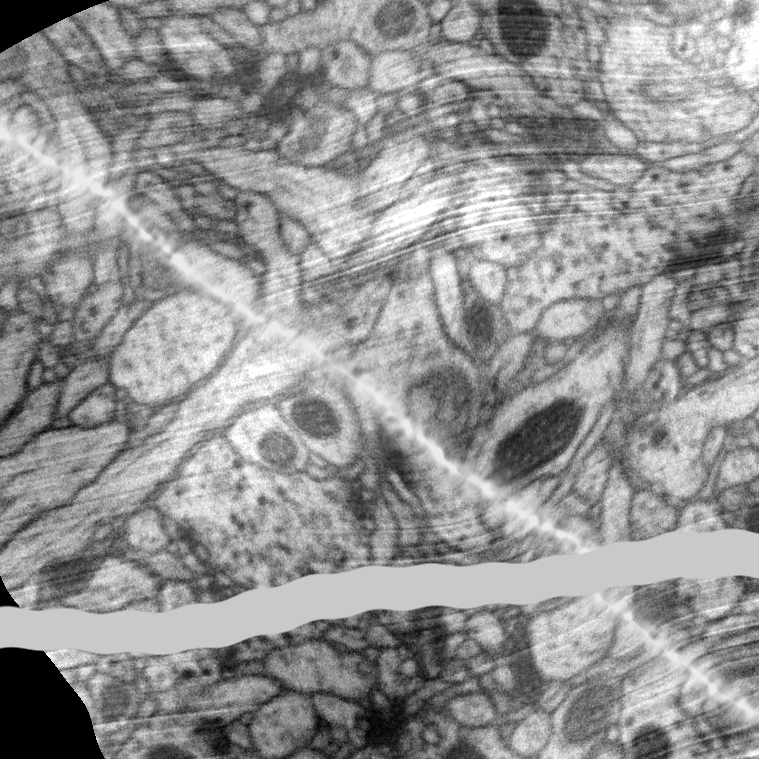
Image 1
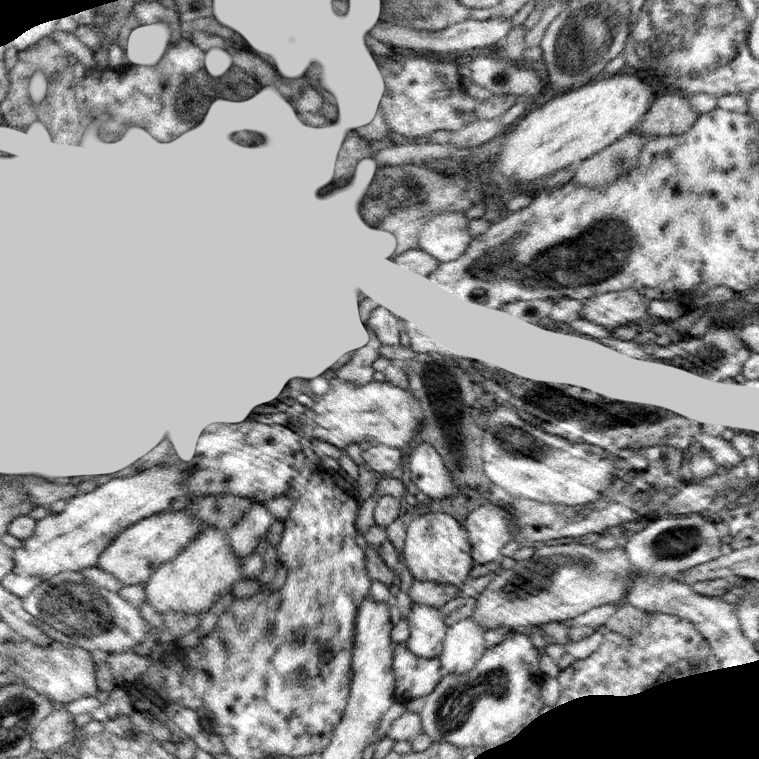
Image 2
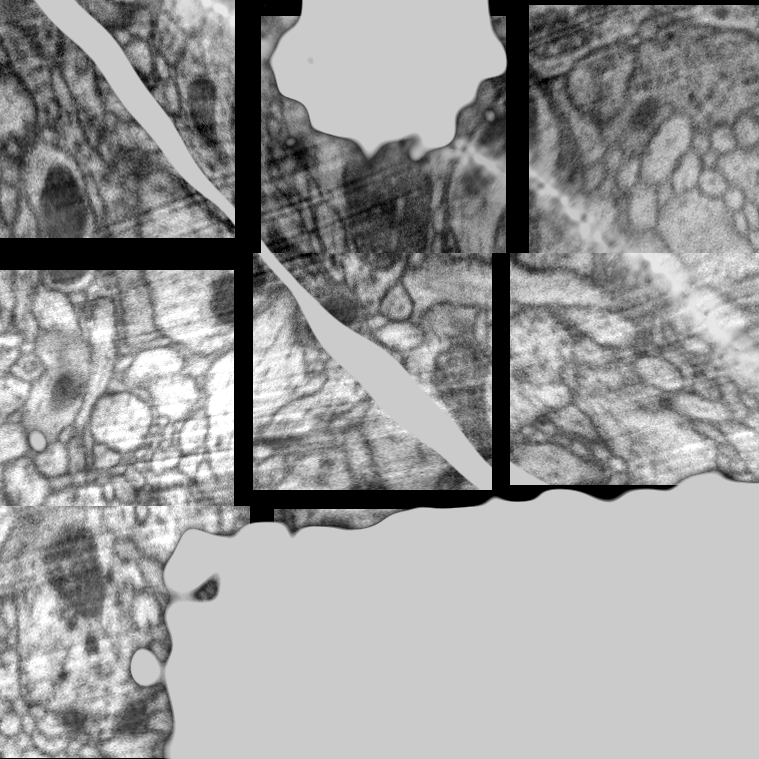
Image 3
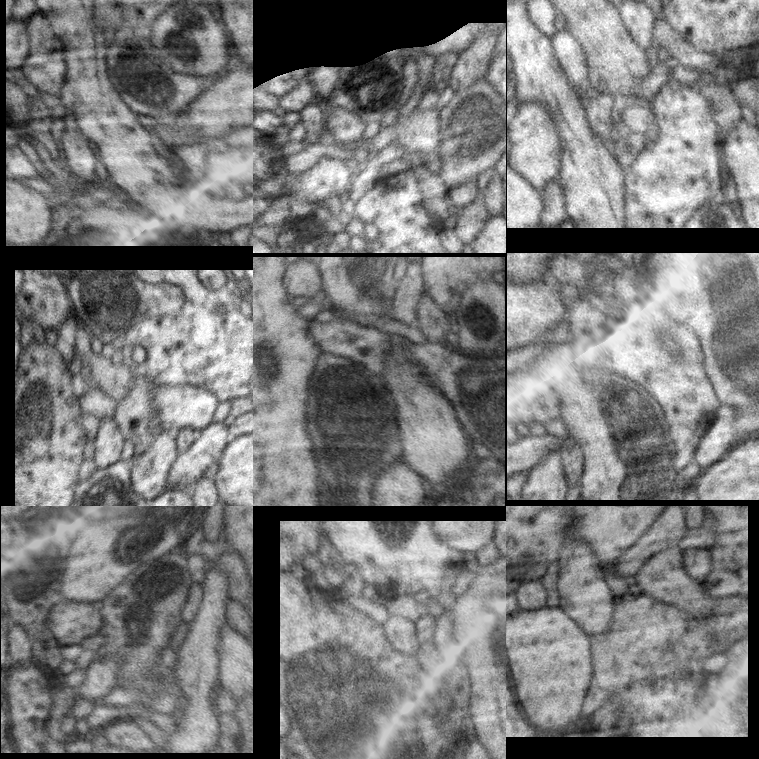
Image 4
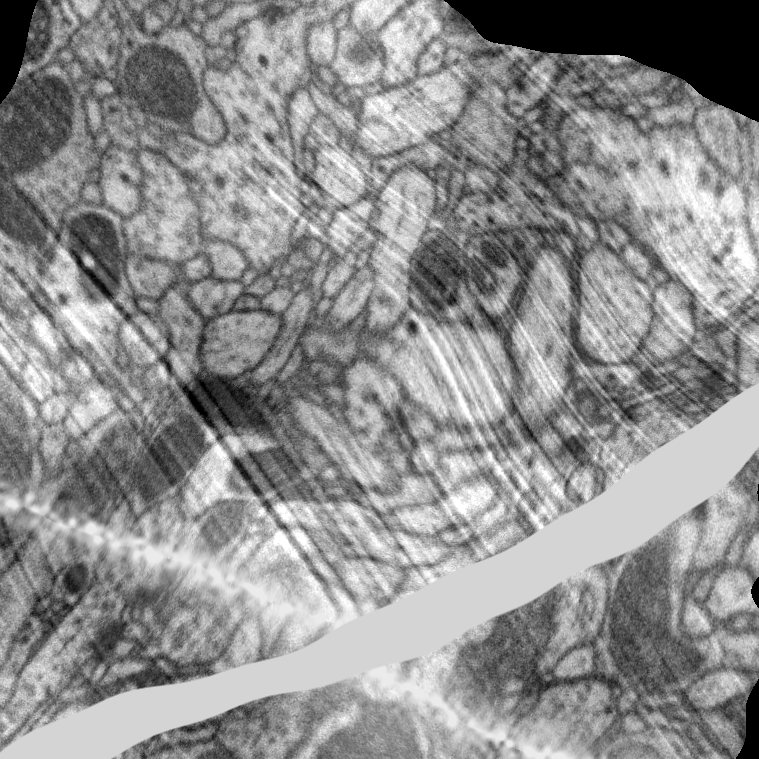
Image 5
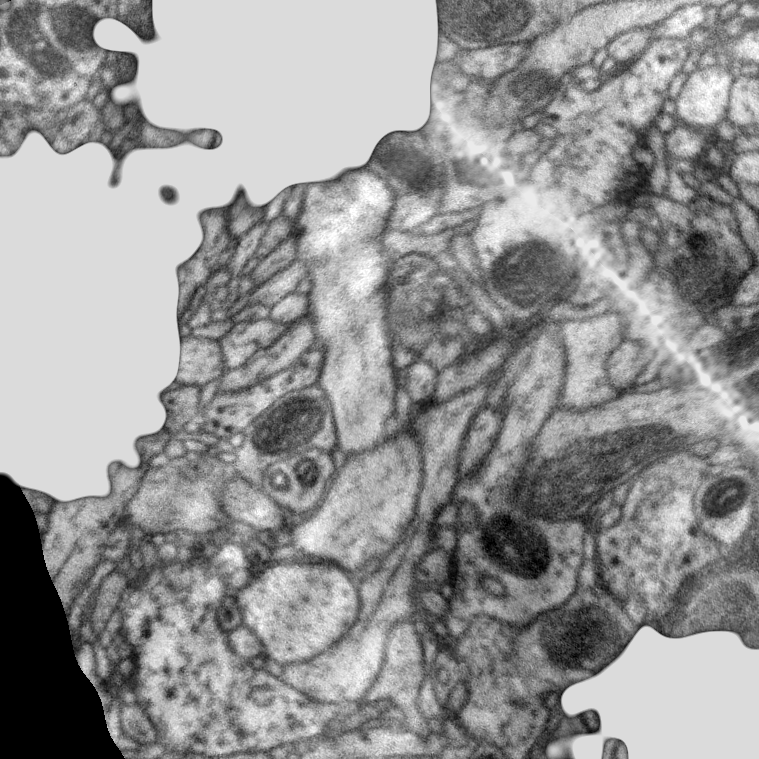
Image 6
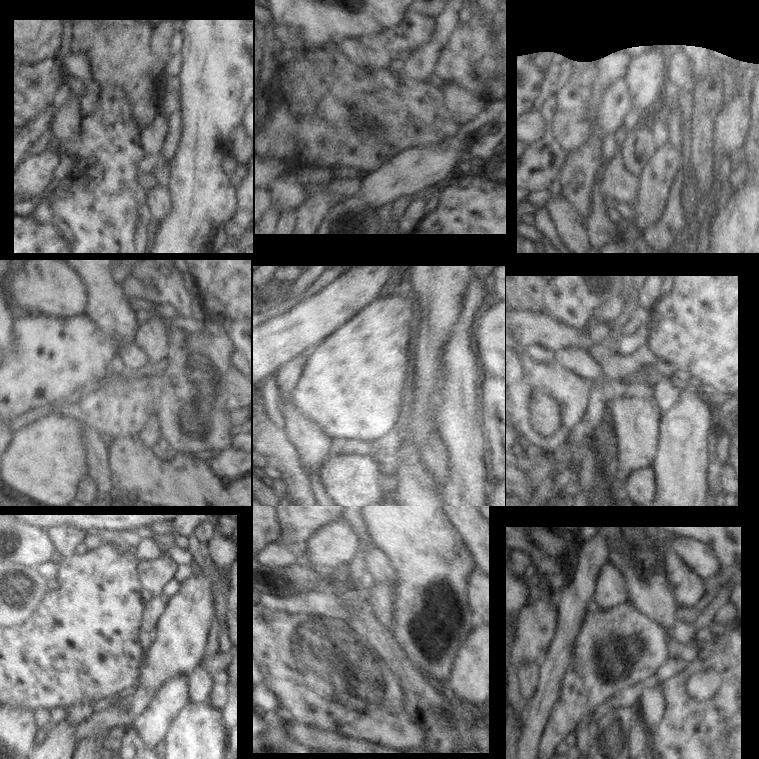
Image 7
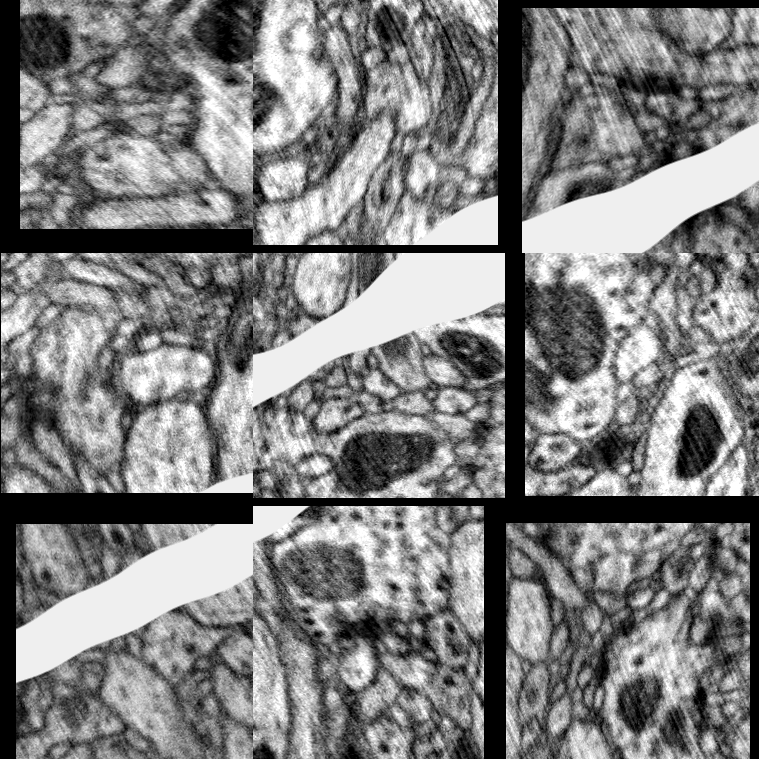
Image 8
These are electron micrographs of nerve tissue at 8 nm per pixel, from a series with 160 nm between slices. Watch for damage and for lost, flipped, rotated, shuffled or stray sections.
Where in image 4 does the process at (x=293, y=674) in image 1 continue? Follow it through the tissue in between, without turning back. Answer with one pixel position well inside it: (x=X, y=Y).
(x=536, y=151)

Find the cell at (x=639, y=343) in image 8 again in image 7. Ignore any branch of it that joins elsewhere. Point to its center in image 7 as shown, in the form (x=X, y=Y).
(x=332, y=545)

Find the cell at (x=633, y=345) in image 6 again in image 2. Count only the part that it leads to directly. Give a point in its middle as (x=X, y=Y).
(x=444, y=238)

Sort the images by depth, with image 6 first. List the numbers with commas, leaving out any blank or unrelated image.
6, 5, 4, 2, 3, 8, 1, 7

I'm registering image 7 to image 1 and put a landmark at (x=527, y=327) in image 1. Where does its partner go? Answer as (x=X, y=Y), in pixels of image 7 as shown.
(x=323, y=555)

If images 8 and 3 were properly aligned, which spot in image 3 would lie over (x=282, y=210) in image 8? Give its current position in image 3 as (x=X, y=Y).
(x=162, y=376)

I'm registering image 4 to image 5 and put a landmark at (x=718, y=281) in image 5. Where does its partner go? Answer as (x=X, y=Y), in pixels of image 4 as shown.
(x=607, y=549)

